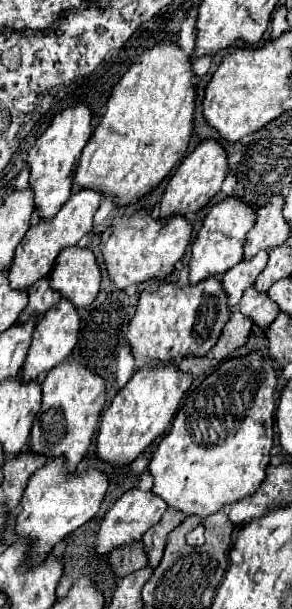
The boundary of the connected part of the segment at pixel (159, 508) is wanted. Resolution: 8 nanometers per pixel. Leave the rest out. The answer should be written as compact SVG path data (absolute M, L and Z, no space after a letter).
M131 488L127 490L117 502L115 506L105 514L99 534L97 534L97 544L95 544L95 552L97 556L105 556L109 554L113 548L121 546L121 544L129 544L133 540L139 540L151 526L155 526L161 516L165 514L169 506L165 504L165 500L153 496L153 492L143 492L139 488Z

